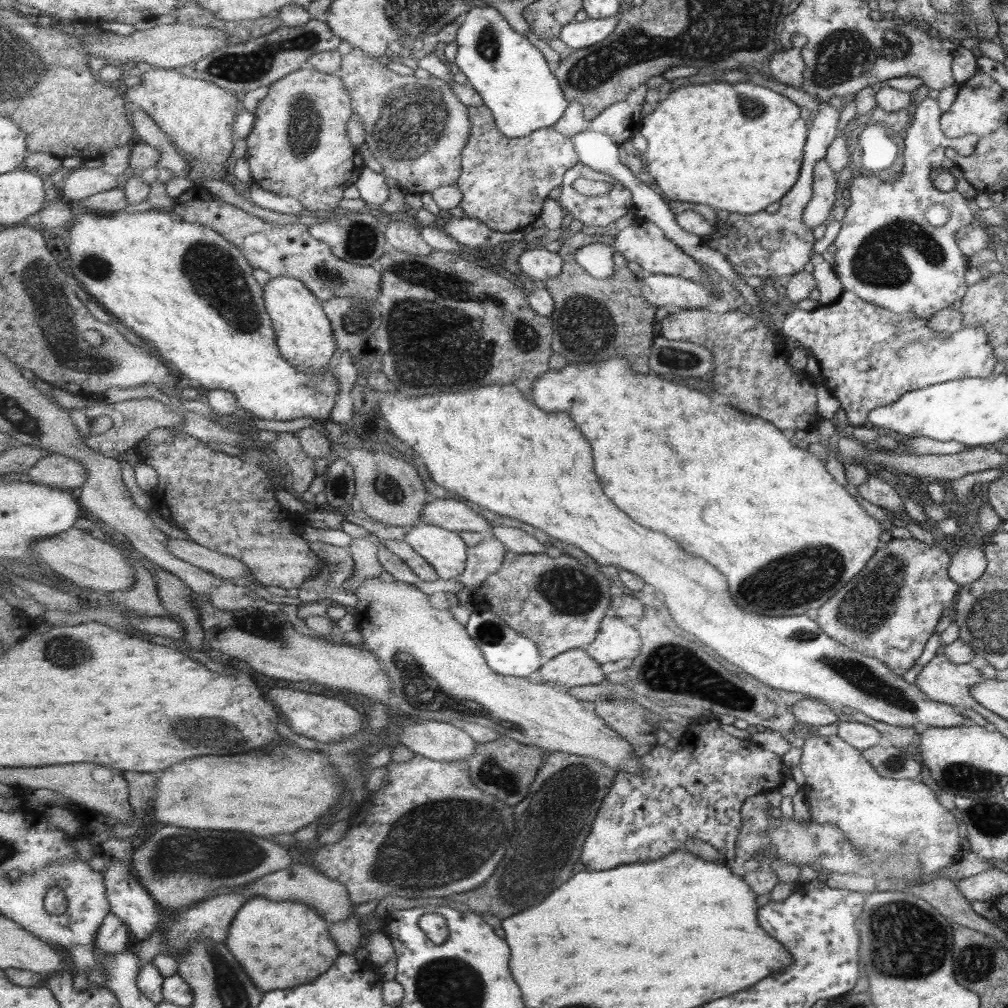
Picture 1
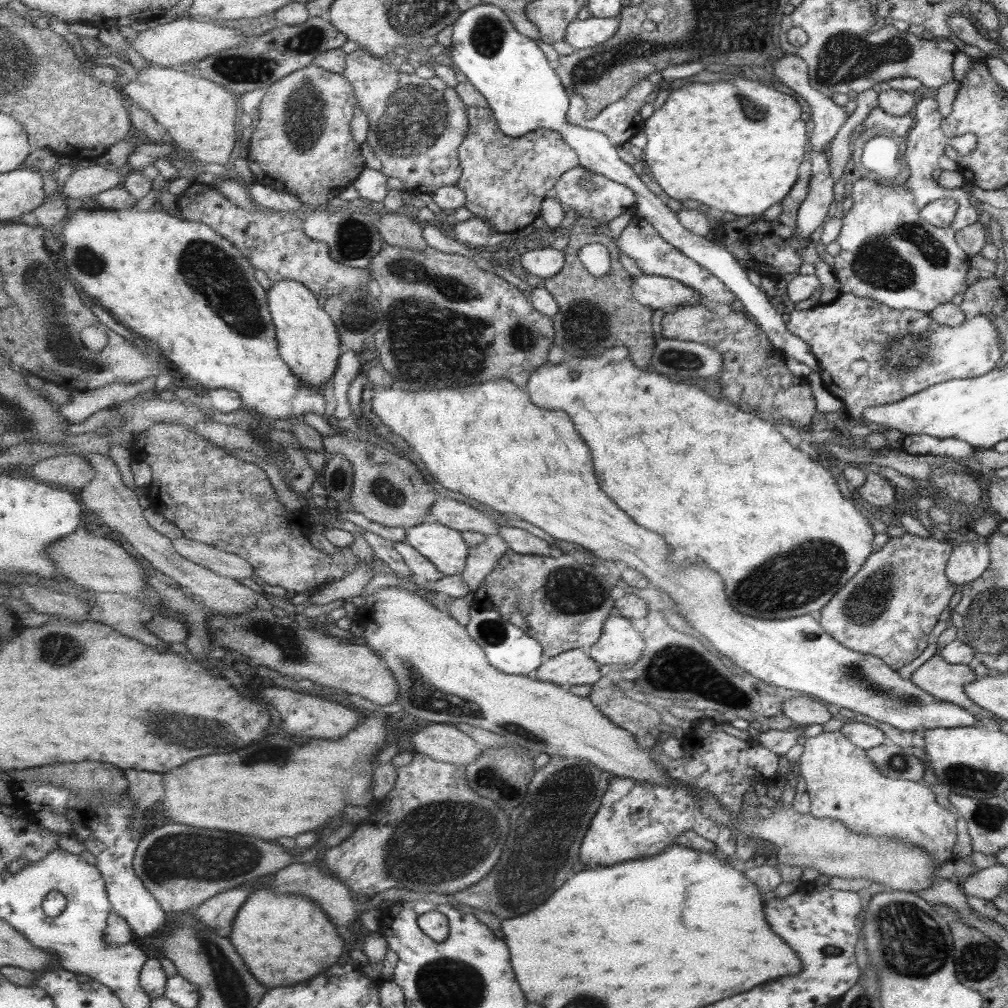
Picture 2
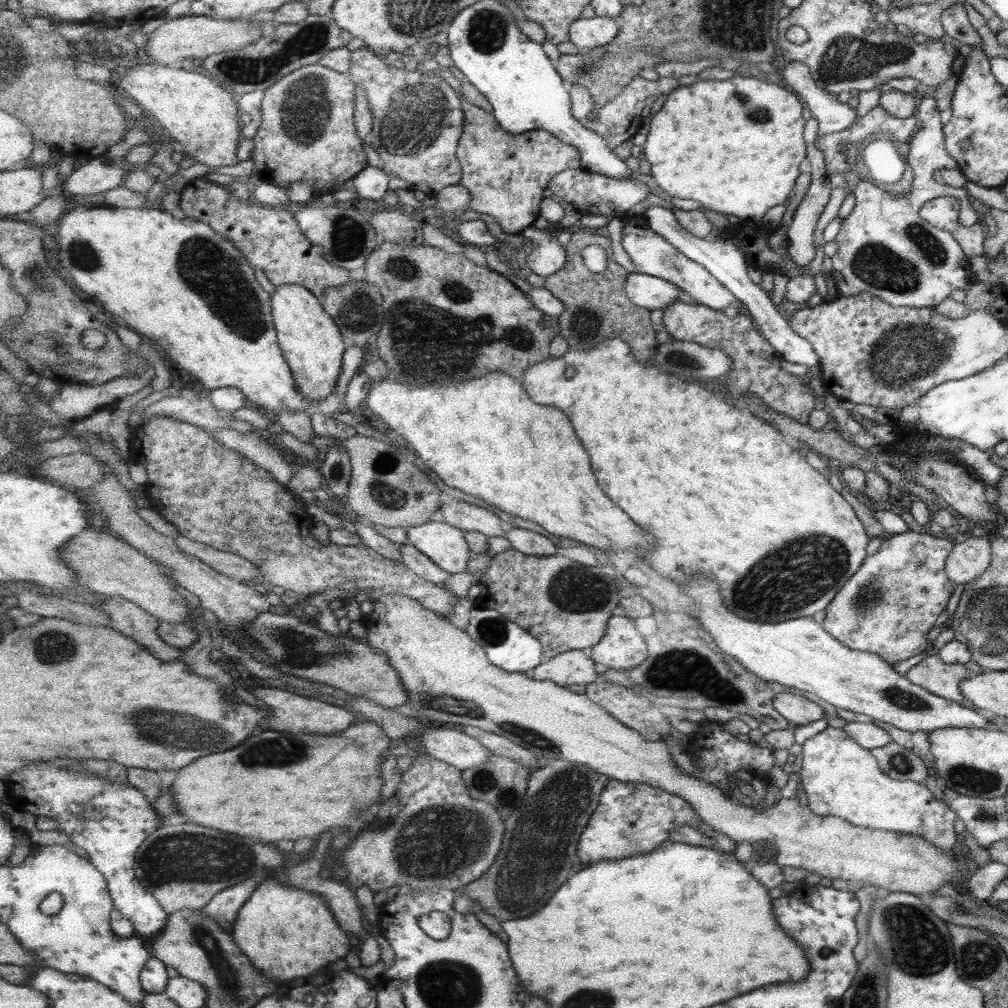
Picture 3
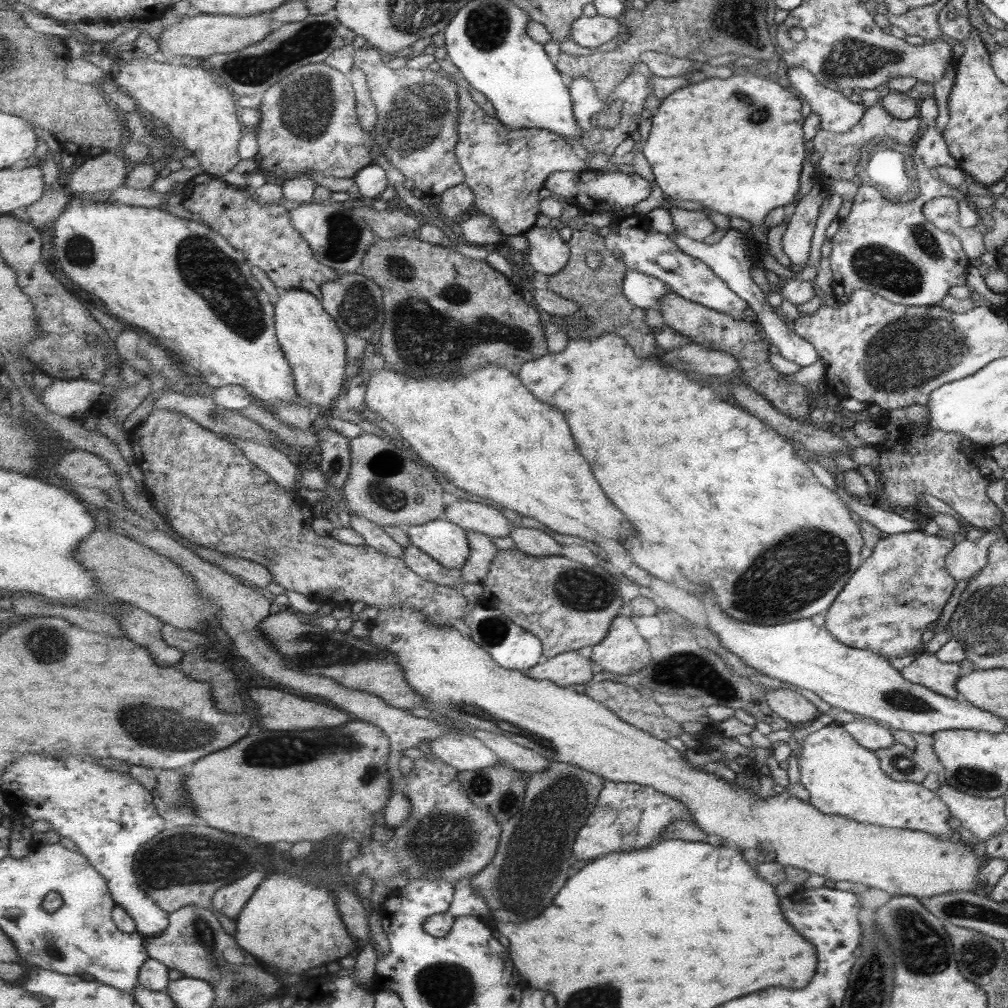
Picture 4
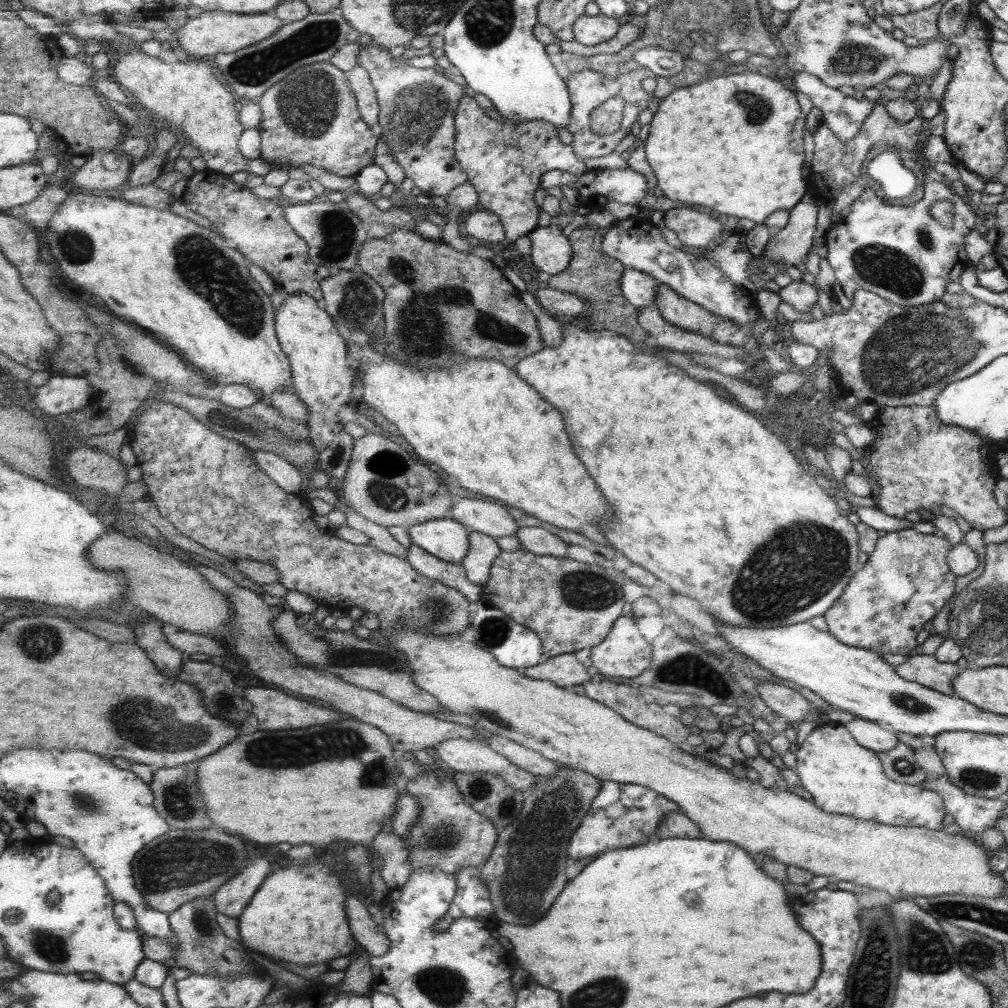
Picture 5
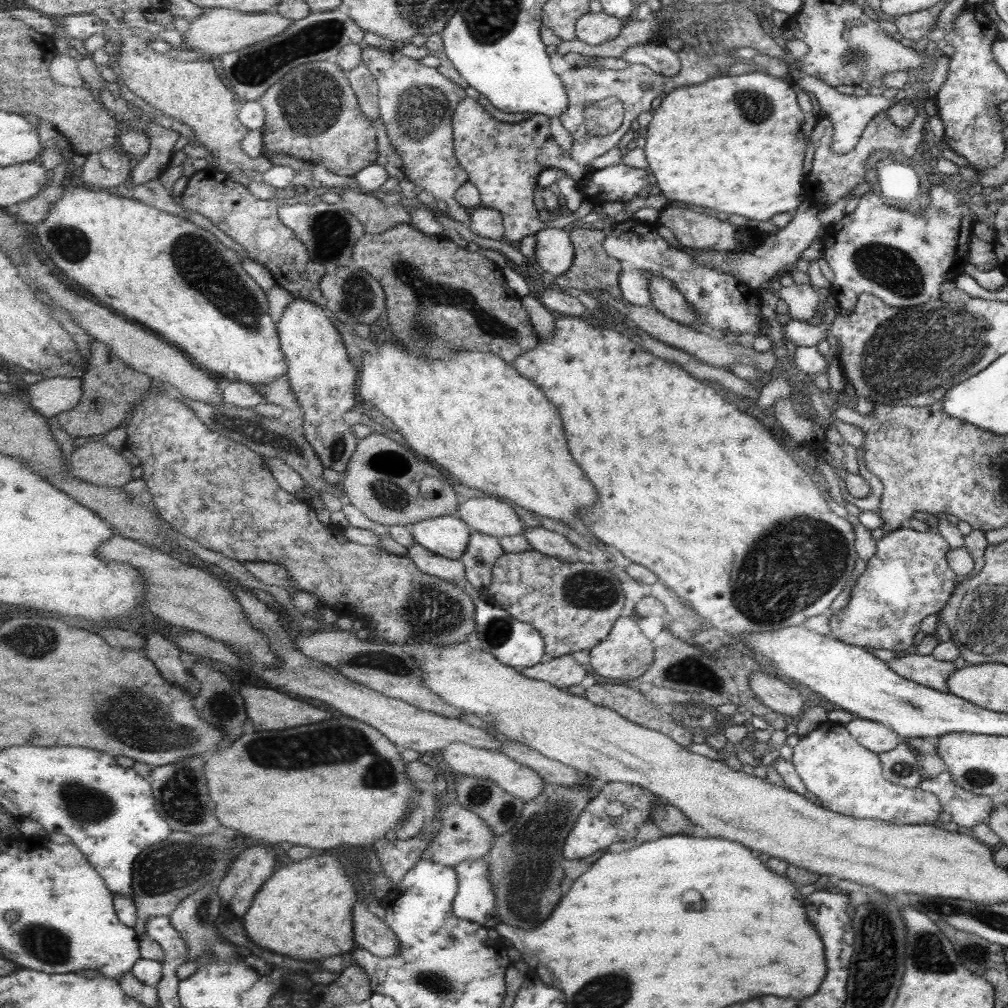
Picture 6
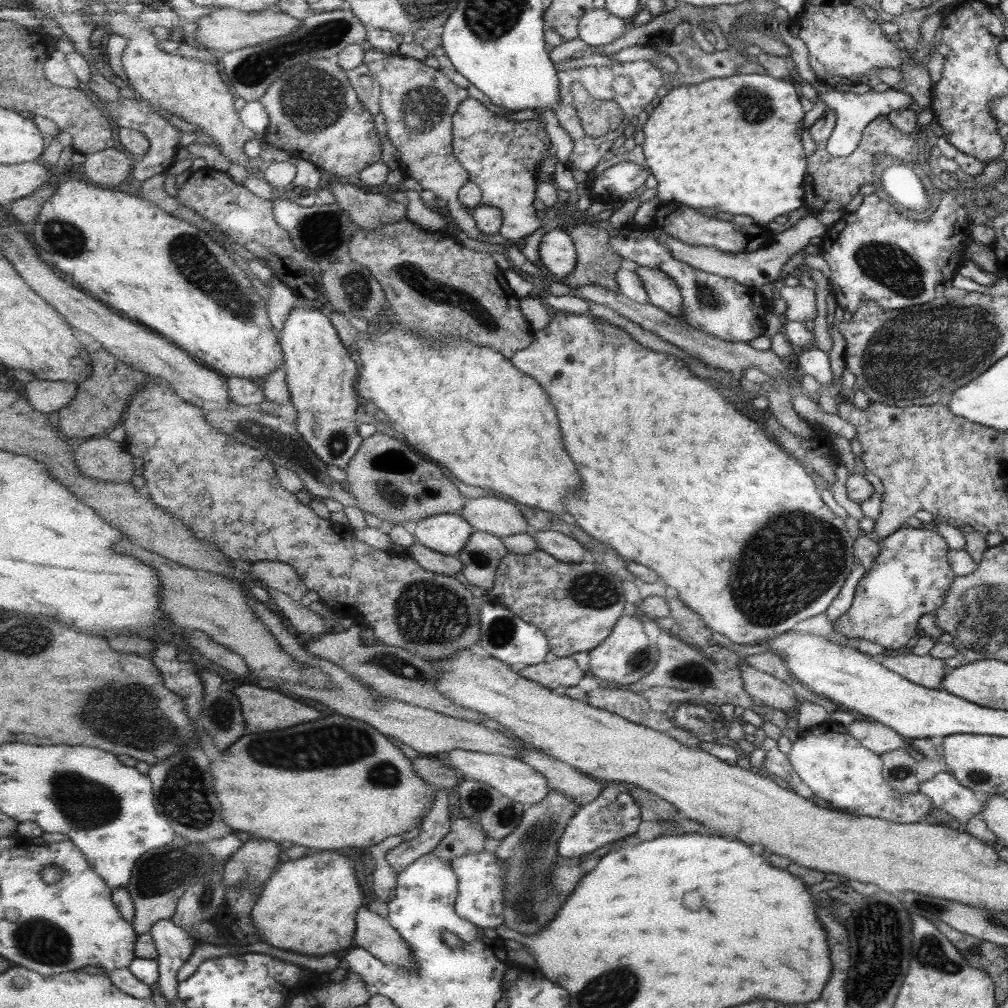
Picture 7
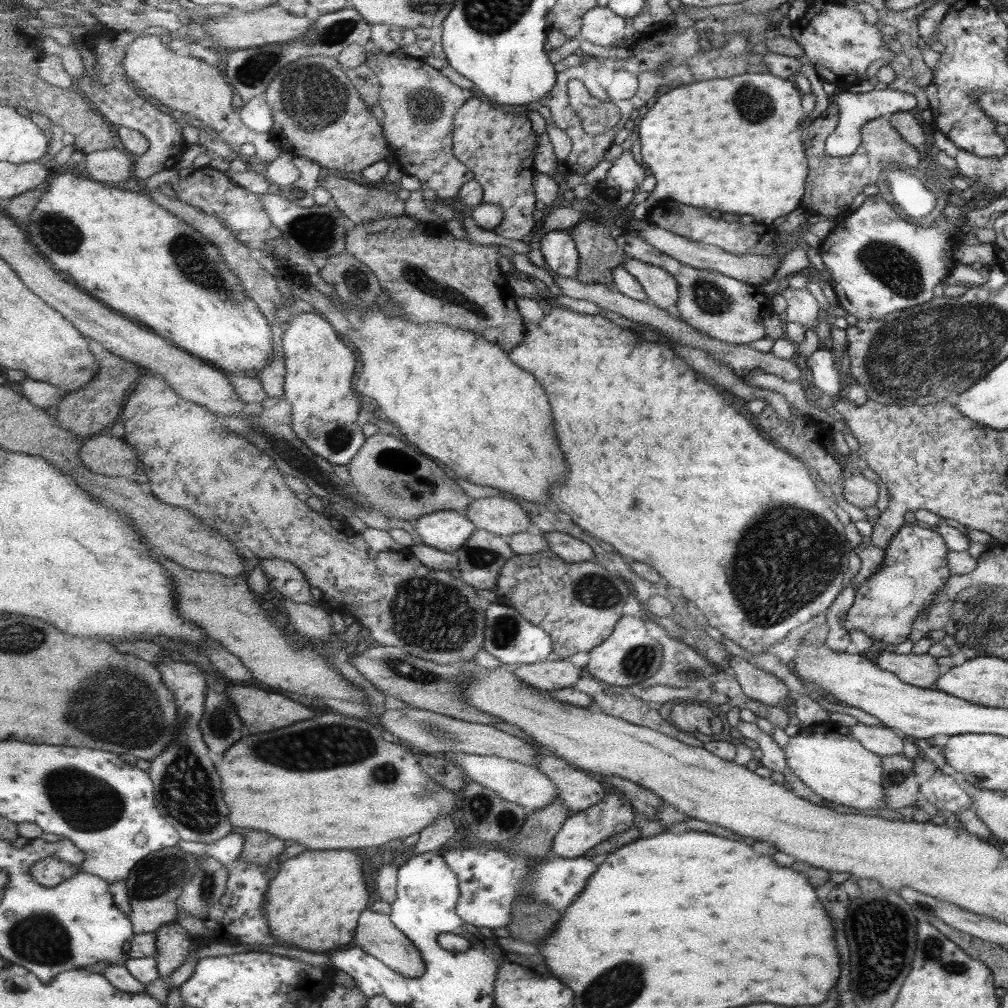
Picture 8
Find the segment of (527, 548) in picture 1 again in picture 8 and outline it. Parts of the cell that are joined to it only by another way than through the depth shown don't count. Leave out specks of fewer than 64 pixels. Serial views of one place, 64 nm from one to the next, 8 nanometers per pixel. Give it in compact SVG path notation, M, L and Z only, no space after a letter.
M561 529L546 532L544 535L550 550L561 556L563 560L571 563L599 560L599 555L595 554L595 550L587 542L574 538Z

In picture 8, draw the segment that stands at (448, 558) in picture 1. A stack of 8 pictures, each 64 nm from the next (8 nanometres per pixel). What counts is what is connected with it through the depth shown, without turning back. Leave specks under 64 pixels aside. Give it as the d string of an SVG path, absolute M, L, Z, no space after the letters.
M439 510L416 520L422 542L443 552L455 553L478 529L470 517L455 510Z

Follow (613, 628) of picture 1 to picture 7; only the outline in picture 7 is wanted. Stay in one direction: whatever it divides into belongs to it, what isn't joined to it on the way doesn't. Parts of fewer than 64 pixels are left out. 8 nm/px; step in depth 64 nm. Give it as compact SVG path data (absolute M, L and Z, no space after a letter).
M623 615L614 631L597 648L590 650L590 670L594 676L615 681L619 685L633 684L655 670L659 655L655 641L651 639L641 621L641 615Z

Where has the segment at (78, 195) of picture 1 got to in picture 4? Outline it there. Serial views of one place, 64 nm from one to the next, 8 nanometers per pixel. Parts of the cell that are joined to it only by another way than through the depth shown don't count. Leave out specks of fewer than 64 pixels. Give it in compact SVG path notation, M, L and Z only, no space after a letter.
M97 154L74 168L70 177L71 193L114 191L125 185L129 170L115 154Z

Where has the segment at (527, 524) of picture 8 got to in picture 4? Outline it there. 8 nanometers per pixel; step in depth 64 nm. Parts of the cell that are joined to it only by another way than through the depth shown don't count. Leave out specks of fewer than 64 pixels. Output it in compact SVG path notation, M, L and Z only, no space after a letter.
M457 499L446 508L444 519L462 525L466 530L476 530L492 538L507 538L514 528L503 516L501 508L490 502L483 504Z

